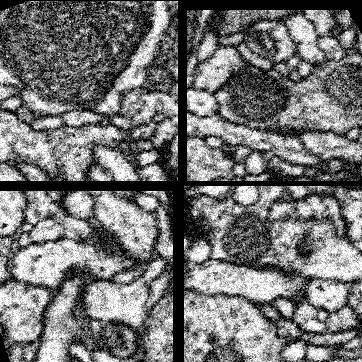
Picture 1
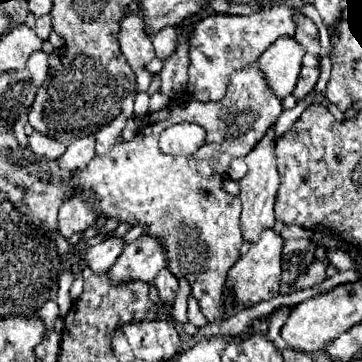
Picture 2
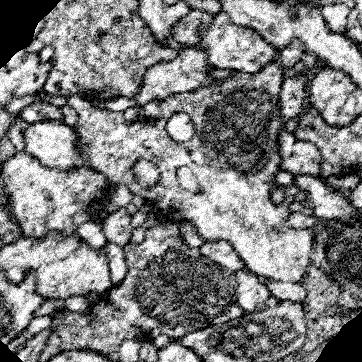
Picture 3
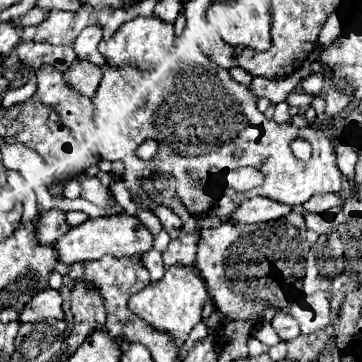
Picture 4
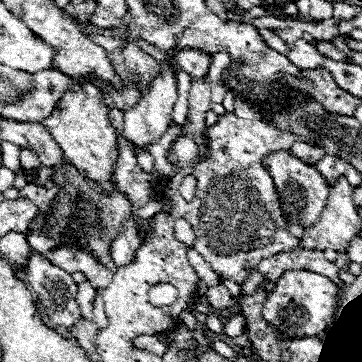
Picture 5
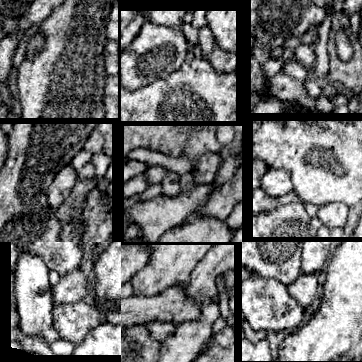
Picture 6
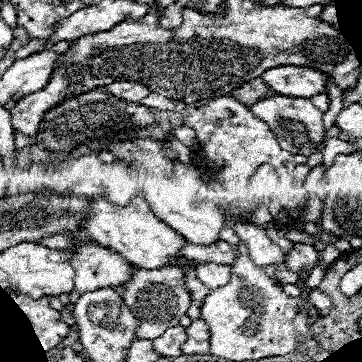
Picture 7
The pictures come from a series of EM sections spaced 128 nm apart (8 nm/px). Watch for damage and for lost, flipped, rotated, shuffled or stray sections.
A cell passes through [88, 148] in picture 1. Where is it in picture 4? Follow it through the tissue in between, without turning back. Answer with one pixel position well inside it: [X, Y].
[297, 19]

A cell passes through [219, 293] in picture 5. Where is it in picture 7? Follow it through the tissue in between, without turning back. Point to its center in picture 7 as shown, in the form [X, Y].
[300, 256]

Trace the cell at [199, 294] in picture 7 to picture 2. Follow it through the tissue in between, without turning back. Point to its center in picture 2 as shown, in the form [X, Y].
[81, 96]

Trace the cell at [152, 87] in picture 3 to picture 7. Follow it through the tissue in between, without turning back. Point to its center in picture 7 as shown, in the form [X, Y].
[295, 123]

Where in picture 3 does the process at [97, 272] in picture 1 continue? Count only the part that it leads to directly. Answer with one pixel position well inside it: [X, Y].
[232, 155]

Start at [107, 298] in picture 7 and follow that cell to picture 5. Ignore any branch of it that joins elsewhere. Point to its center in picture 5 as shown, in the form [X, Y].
[15, 215]

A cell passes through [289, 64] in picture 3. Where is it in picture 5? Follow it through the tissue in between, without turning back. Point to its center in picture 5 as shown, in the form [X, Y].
[357, 250]

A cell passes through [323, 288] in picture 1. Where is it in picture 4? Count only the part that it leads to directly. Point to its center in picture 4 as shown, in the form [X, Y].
[120, 235]

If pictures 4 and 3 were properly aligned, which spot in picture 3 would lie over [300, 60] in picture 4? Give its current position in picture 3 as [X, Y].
[352, 166]

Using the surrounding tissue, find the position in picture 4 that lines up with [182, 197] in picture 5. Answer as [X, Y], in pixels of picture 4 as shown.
[201, 170]

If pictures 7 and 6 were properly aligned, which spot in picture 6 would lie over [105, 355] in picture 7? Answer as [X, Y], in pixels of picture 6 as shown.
[303, 310]

